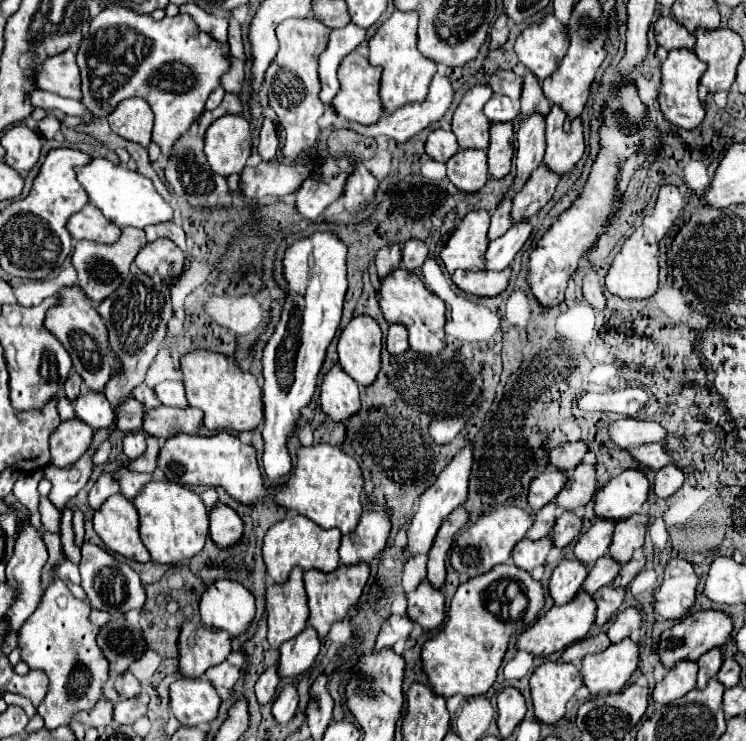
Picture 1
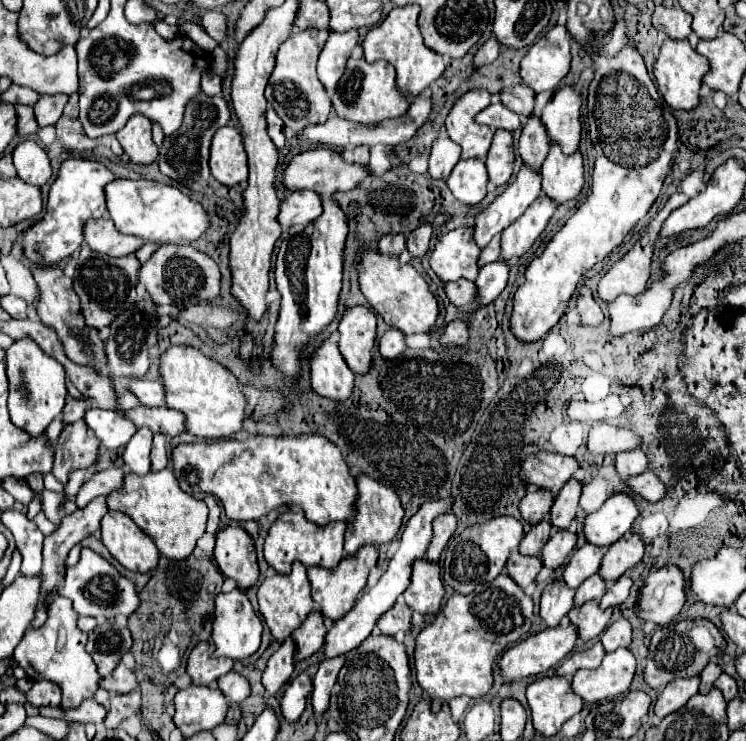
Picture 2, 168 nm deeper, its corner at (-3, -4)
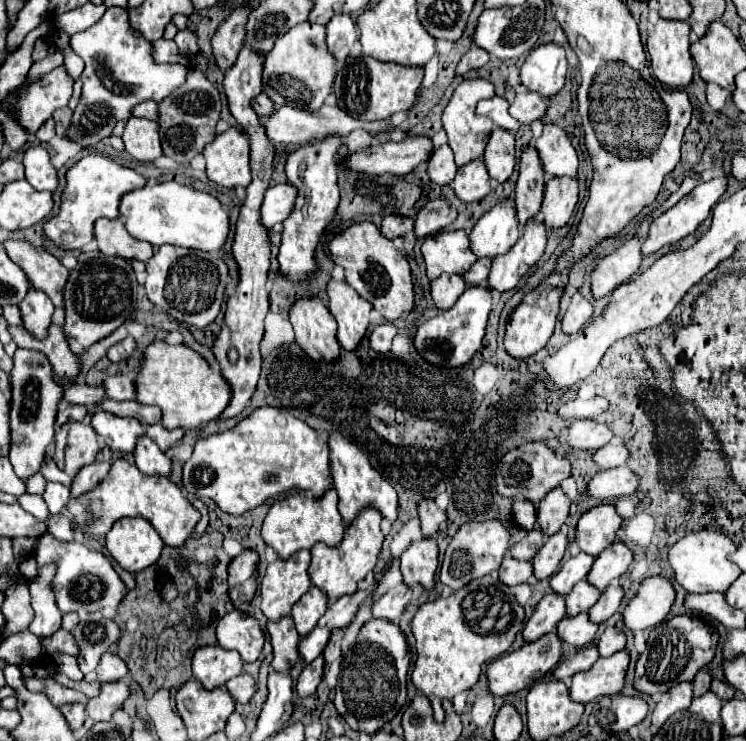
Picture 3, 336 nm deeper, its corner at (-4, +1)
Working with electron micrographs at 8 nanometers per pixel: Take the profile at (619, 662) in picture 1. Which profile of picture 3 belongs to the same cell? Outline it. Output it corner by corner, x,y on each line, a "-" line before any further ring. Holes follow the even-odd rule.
626,651
610,657
600,657
592,669
576,673
570,683
570,699
576,703
590,703
600,695
616,695
624,687
630,657

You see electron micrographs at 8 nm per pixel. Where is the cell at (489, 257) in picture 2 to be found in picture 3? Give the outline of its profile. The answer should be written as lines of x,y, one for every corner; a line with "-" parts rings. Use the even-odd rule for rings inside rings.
478,259
470,271
466,271
462,275
466,287
478,287
478,285
484,285
484,279
488,279
488,273
490,273
490,259

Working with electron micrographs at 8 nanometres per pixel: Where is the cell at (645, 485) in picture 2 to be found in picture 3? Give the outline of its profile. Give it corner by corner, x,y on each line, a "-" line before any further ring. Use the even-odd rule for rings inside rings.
622,465
616,469
598,471
586,485
586,493
598,501
606,501
614,497
628,497
636,491
636,487
638,477
626,465

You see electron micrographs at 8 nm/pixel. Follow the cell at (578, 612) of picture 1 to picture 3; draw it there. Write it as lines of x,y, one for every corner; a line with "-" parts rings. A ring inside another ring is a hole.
548,633
540,637
536,643
526,643
516,651
508,651
500,659
494,659
486,667
486,677
488,677
488,691
494,697
504,697
514,691
522,691
532,687
536,681
540,681
550,669
556,667
556,663
562,657
562,643
556,639
556,633

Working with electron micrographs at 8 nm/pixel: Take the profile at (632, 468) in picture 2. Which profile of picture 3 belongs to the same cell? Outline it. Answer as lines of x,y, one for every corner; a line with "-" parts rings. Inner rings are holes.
612,439
610,443
606,443
604,447
600,447
600,449
596,449
592,453
592,461
600,469
612,469
612,467
626,465
626,461
628,461
628,449
618,439

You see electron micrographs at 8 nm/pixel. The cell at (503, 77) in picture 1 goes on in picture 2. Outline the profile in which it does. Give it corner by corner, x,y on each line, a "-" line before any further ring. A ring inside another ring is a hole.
517,84
511,90
501,90
499,94
501,94
501,102
509,110
517,112
519,116
529,118
533,114
533,96
535,96
535,92
531,92
531,88
527,88
525,84

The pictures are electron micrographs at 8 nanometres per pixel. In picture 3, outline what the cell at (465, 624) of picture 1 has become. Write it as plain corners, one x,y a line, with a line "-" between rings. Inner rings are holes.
468,585
464,591
456,591
446,599
424,603
412,619
412,633
416,637
412,683
430,699
434,719
440,723
444,721
444,713
440,711
442,699
452,699
456,693
470,689
478,681
482,667
510,649
516,633
522,631
524,623
524,609
518,603
512,603
512,623
508,623
504,631
496,631
496,635
476,635
476,631
464,623
464,607
460,607
460,603
464,603
464,595
468,595

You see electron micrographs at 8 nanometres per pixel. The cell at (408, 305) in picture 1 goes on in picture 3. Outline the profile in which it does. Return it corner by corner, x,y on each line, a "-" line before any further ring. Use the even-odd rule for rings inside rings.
372,221
352,223
348,229
334,233
332,241
328,243
328,251
332,261
344,269
348,285
354,287
366,301
370,301
386,321
396,321
404,313
412,311
414,285
410,265
406,257
394,247
394,243
386,239

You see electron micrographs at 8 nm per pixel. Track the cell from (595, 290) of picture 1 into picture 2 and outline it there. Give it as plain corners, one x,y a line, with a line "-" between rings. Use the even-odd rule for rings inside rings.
583,286
579,290
579,296
577,296
577,308
581,312
581,324
585,326
597,326
603,322
603,310
599,308
599,304
595,302
591,290
587,286

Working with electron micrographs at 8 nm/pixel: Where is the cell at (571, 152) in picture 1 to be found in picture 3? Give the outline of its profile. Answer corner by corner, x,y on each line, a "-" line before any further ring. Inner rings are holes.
550,179
542,203
542,221
546,229
552,231
564,227
574,213
576,201
578,201
576,179
564,179
564,183
556,183
556,179

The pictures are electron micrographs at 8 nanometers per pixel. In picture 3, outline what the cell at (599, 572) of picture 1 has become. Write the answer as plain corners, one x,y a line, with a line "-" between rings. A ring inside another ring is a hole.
586,581
576,583
574,589
566,595
566,615
574,617
578,613
586,613
598,601
598,597
600,593

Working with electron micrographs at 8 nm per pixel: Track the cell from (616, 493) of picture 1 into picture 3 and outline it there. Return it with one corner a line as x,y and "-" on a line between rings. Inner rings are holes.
602,503
602,505
592,507
580,517
576,525
578,547
588,555
598,557
600,551
604,551
608,545
614,543
620,523
622,519
618,517
614,505

